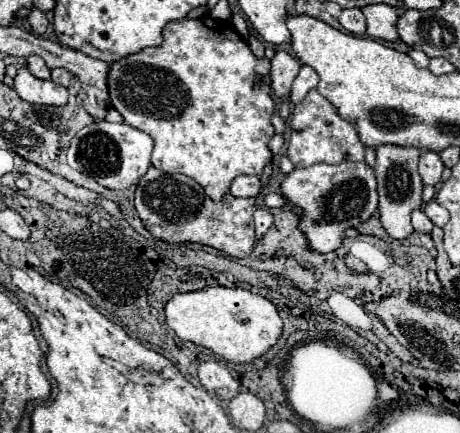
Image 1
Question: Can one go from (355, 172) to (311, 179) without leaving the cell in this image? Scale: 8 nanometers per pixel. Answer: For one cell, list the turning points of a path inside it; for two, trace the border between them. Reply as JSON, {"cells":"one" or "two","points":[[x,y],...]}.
{"cells":"one","points":[[320,170]]}

